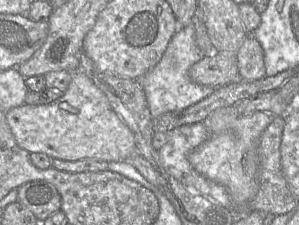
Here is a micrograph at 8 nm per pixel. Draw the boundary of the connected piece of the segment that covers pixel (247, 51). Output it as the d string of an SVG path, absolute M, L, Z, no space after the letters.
M252 33L247 35L235 55L240 79L256 81L267 76L263 49Z

